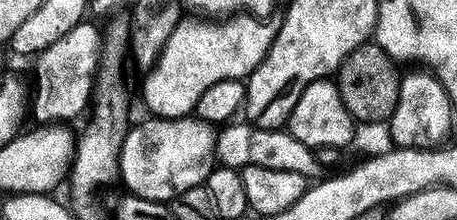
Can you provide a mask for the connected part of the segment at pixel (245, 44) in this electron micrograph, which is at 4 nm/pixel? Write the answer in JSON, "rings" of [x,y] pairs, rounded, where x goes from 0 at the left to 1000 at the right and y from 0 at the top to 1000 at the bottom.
{"rings":[[[510,77],[479,123],[420,123],[389,100],[341,300],[317,345],[317,486],[348,541],[403,541],[431,495],[435,441],[490,359],[534,364],[580,273],[606,123],[558,77]]]}

